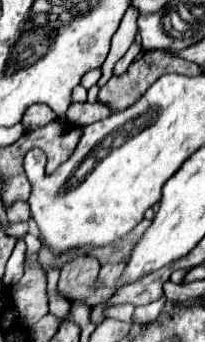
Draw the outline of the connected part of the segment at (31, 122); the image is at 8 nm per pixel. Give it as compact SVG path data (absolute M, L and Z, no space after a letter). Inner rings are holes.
M35 103L35 105L31 105L31 107L25 111L21 123L23 123L25 131L31 131L31 129L37 129L39 125L47 125L47 123L51 123L55 117L57 117L57 115L51 111L49 105Z

